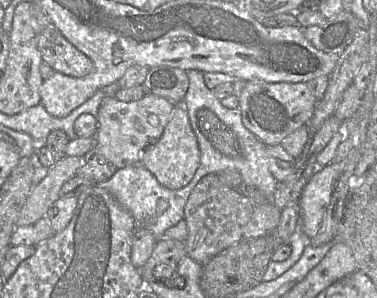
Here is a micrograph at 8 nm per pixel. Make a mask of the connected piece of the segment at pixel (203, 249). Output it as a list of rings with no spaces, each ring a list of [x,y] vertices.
[[[217,174],[205,175],[190,193],[184,207],[184,220],[188,227],[185,241],[187,256],[203,265],[212,257],[243,239],[254,206],[240,190],[223,184]]]

